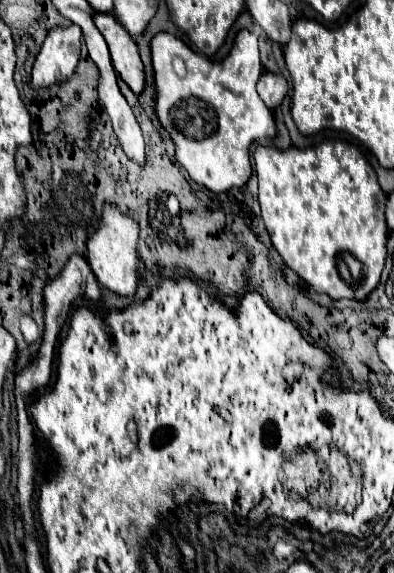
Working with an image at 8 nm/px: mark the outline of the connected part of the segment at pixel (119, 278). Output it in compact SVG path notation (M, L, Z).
M106 205L100 215L98 227L86 239L86 261L96 275L98 283L118 295L132 297L138 283L138 223L128 211L120 211L116 205Z

